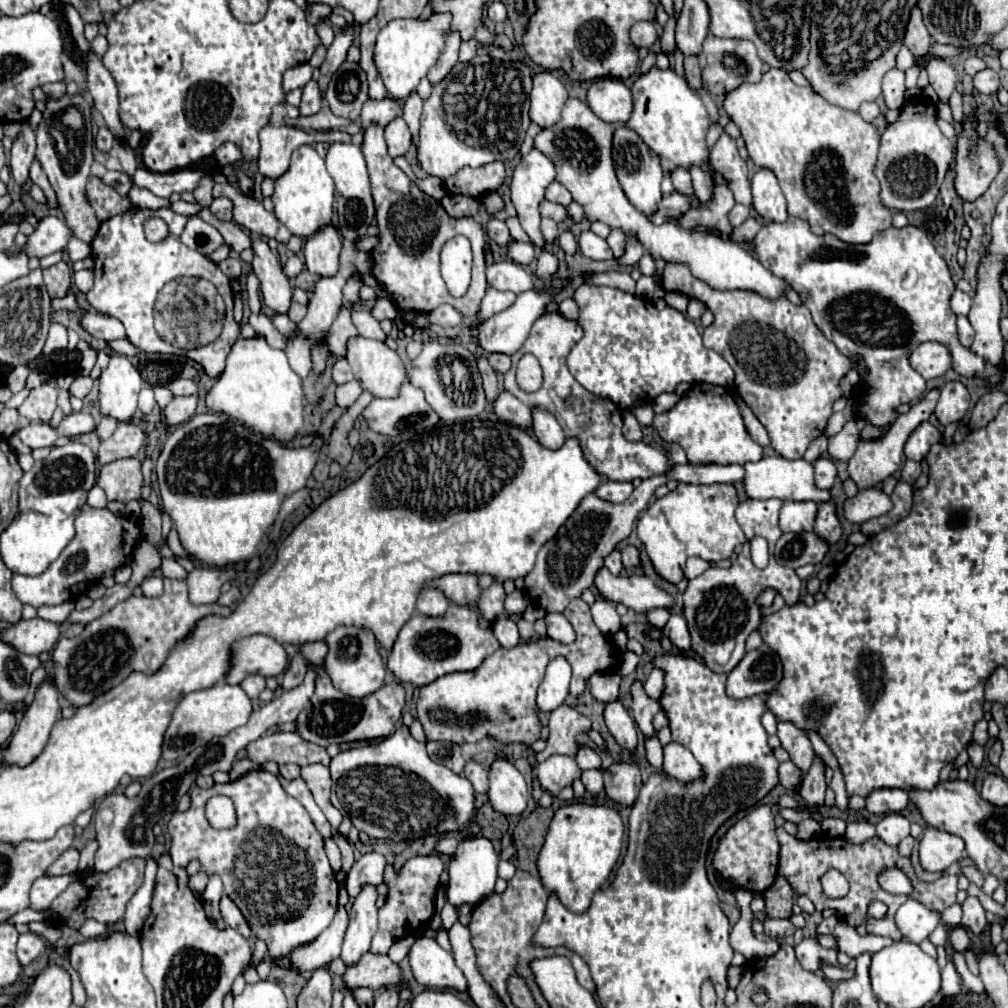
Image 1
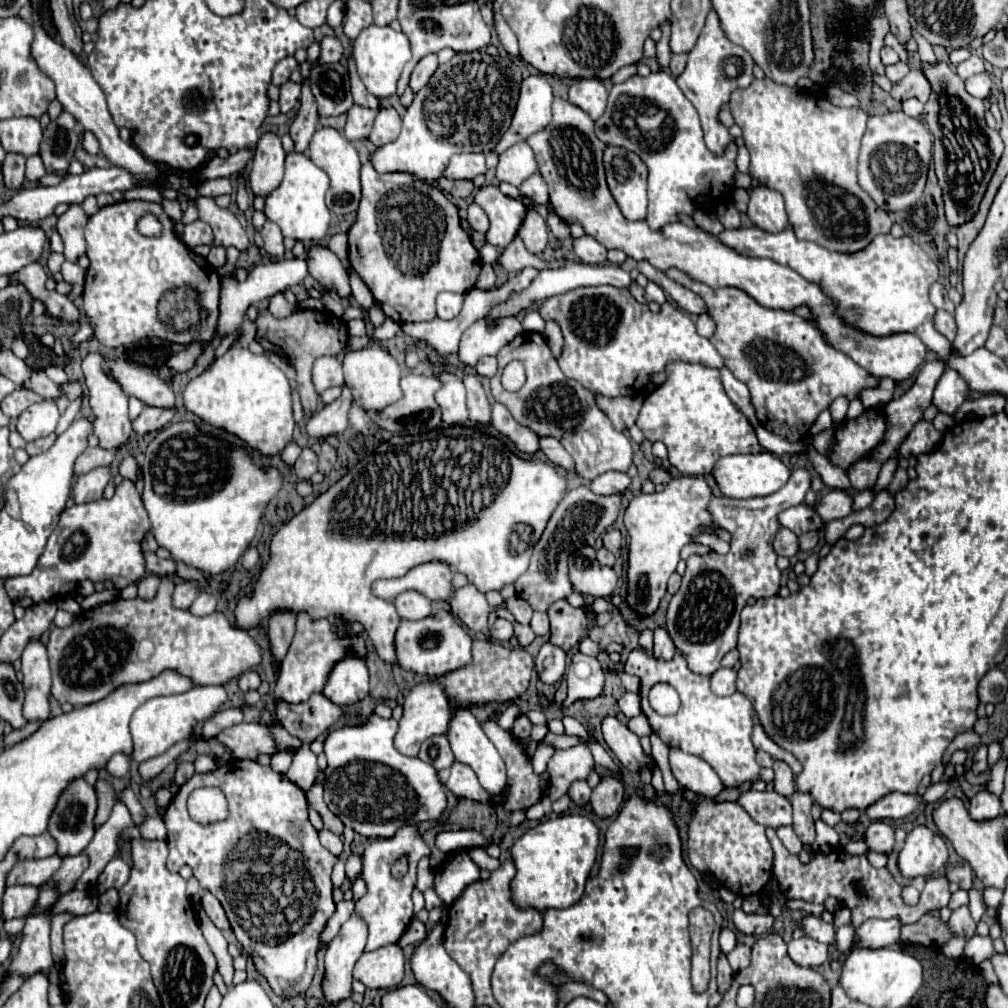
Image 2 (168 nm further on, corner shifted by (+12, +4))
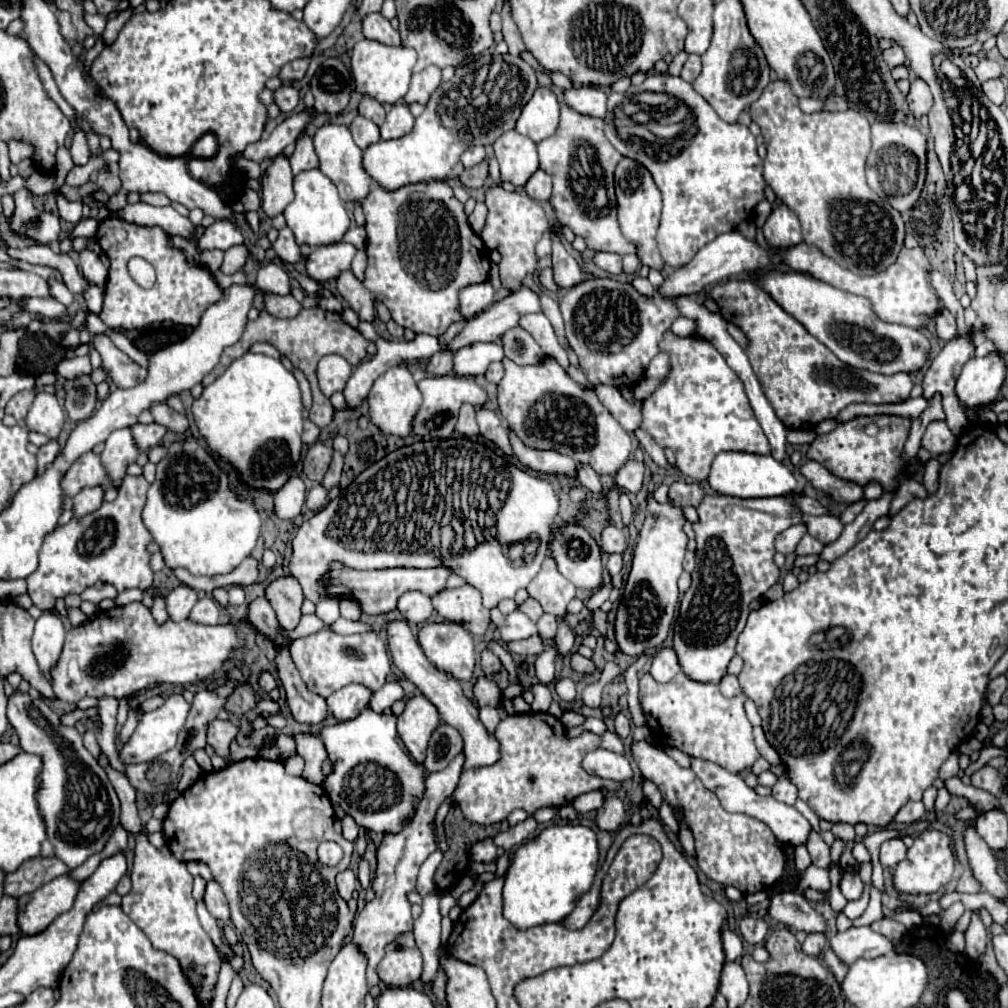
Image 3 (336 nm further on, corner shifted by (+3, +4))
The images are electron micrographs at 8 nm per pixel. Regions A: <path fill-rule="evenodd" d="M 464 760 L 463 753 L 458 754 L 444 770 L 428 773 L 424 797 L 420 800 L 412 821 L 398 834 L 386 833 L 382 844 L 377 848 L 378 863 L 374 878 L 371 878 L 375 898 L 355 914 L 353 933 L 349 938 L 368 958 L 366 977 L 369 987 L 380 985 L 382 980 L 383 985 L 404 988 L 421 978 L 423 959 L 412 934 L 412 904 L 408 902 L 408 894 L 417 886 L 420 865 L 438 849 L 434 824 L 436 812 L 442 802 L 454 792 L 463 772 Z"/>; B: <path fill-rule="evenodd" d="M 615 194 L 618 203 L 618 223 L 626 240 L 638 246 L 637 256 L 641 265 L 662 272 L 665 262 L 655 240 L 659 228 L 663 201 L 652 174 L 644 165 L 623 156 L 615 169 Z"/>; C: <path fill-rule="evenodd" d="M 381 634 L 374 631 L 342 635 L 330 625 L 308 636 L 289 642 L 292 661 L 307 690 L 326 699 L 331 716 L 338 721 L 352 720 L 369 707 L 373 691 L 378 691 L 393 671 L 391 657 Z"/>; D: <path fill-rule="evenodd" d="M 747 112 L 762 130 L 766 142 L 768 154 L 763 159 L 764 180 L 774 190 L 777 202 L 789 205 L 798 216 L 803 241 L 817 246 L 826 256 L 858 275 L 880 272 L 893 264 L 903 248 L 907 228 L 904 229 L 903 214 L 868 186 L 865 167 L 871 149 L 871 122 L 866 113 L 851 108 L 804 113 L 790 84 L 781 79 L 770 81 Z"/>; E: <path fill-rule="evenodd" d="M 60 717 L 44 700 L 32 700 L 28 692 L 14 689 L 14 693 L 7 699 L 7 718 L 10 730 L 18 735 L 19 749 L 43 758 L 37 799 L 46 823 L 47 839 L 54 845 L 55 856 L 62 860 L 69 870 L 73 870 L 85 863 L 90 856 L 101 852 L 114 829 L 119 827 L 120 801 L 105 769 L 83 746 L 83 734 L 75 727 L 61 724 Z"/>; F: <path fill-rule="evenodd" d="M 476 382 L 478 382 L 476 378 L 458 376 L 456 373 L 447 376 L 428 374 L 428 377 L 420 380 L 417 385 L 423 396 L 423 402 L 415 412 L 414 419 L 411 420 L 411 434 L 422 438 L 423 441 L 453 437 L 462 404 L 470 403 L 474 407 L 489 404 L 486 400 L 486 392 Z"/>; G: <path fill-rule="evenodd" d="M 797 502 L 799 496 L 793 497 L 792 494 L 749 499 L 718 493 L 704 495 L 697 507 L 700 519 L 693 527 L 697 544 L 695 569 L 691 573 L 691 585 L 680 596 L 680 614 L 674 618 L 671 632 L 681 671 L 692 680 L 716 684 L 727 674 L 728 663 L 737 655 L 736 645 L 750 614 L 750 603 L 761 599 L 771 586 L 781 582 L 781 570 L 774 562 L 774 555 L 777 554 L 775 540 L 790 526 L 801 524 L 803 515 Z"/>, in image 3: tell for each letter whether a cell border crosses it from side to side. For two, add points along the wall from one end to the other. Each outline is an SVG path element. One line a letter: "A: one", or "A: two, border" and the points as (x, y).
A: two, border (411, 933), (400, 935), (386, 948), (382, 959), (375, 967), (380, 980)
B: one
C: two, border (373, 690), (363, 683), (352, 682), (340, 687), (326, 699)
D: one
E: one
F: one
G: one

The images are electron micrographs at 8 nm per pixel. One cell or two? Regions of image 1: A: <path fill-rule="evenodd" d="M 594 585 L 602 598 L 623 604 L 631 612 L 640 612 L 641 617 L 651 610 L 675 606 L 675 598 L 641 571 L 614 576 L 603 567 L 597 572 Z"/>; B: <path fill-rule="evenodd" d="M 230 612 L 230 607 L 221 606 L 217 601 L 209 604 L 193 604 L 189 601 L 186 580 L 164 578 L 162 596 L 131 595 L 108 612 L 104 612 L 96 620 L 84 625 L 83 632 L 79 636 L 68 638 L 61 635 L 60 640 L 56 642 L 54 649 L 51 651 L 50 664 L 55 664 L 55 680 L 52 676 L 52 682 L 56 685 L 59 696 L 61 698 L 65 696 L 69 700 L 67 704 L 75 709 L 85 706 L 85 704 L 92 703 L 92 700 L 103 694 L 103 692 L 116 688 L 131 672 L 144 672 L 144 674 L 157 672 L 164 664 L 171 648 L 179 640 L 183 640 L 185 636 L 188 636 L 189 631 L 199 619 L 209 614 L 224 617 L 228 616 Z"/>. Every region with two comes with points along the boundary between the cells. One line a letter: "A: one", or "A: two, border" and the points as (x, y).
A: one
B: one

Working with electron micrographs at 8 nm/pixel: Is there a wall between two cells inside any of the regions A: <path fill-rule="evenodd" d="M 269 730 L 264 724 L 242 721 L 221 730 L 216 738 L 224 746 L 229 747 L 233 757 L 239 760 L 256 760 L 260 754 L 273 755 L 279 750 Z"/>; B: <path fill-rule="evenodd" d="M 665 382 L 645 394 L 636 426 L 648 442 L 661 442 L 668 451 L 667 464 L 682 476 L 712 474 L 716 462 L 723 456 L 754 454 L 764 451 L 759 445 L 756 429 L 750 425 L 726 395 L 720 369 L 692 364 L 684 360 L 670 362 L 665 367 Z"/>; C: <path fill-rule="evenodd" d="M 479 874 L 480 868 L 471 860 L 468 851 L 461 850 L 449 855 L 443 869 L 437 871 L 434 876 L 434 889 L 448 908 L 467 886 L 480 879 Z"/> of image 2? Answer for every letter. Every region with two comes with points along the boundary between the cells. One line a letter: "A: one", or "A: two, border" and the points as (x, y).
A: one
B: one
C: one

